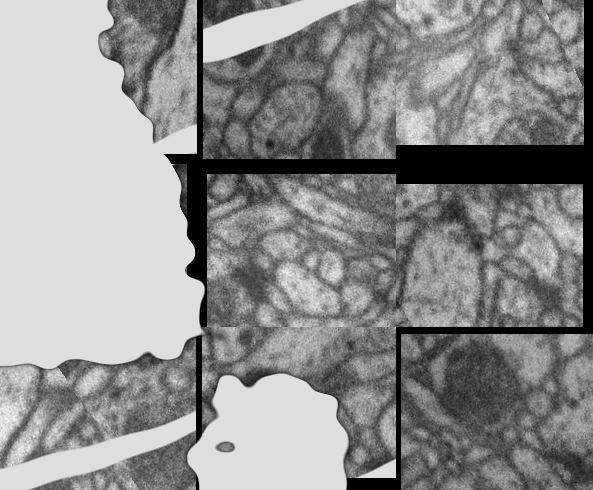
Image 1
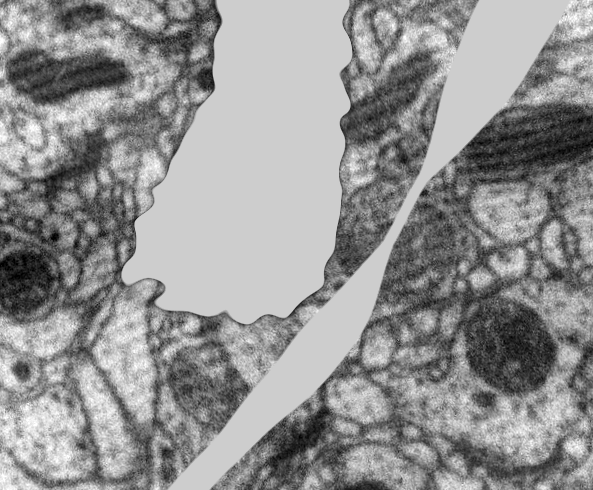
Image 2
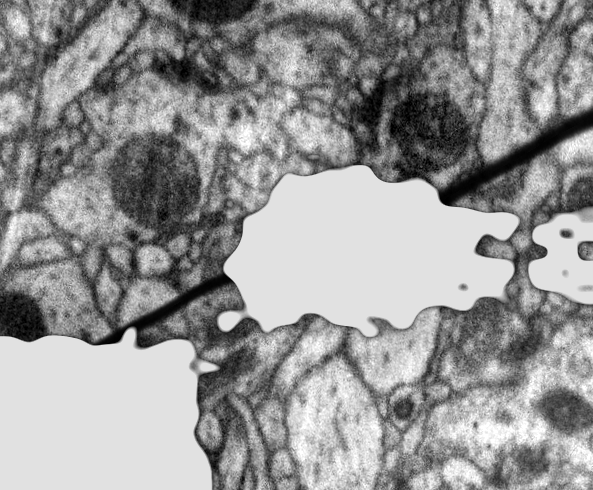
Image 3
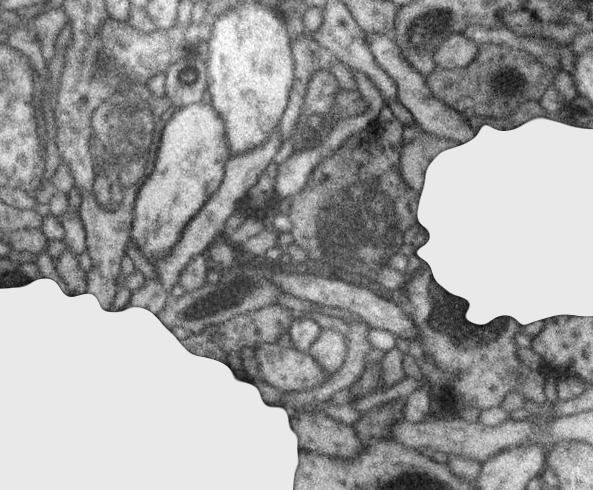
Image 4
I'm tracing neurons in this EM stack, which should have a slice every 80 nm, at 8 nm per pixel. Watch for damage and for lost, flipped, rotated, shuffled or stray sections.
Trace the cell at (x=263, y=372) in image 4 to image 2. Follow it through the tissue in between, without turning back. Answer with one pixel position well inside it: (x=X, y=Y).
(x=350, y=396)

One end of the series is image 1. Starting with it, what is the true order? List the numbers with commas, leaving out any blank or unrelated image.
1, 4, 3, 2

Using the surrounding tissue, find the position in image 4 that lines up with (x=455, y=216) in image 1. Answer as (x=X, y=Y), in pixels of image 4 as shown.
(x=258, y=8)

